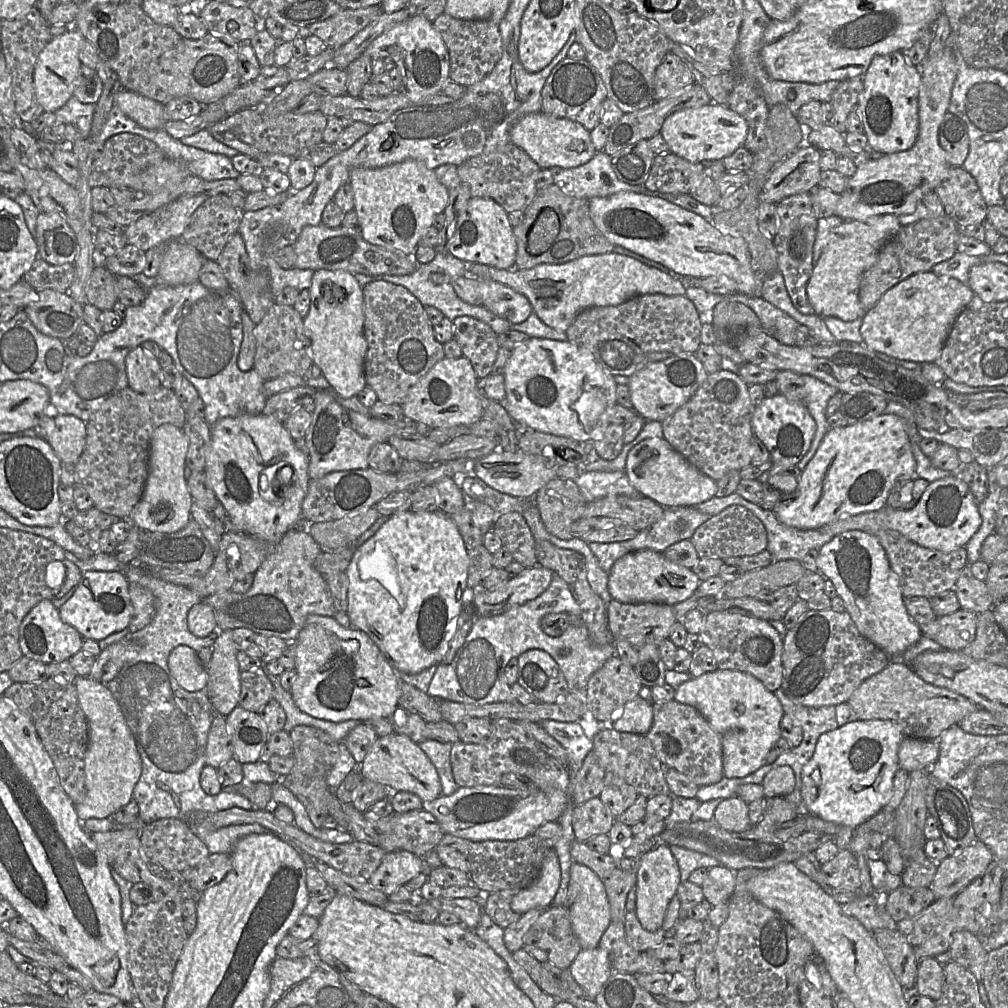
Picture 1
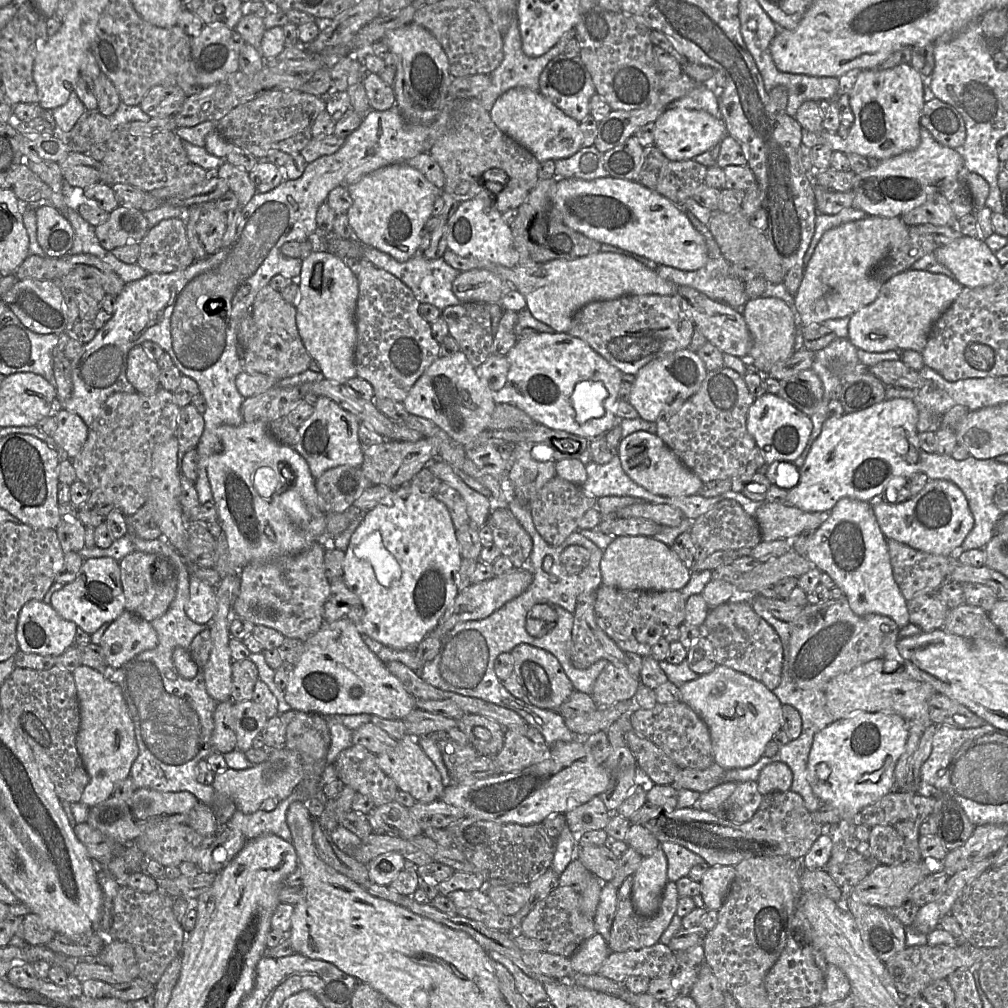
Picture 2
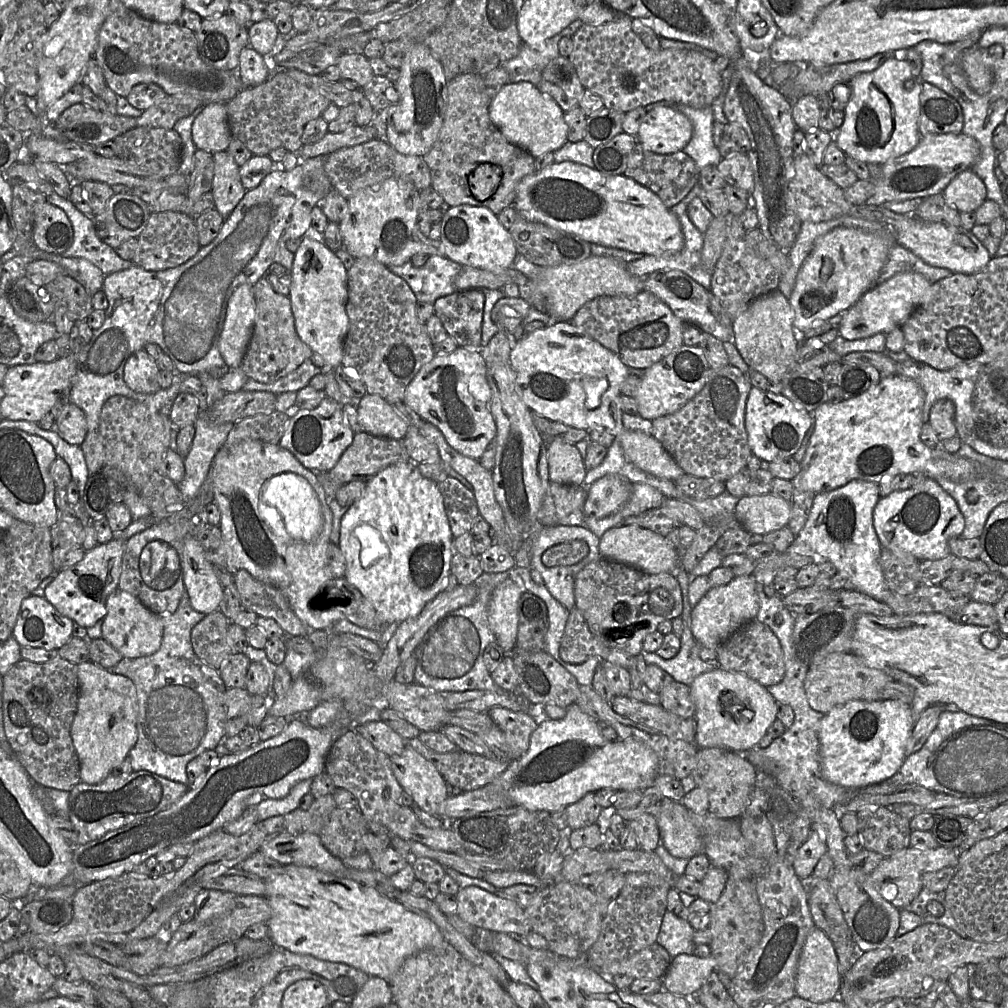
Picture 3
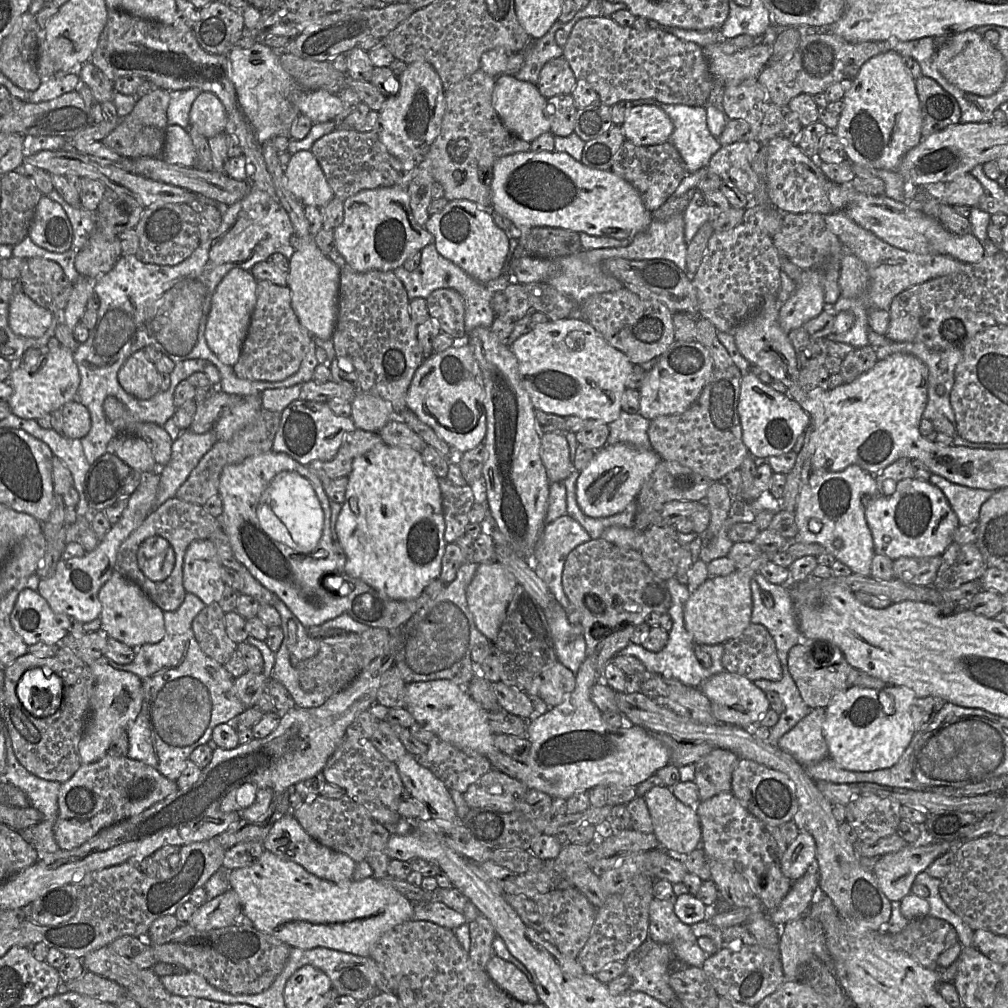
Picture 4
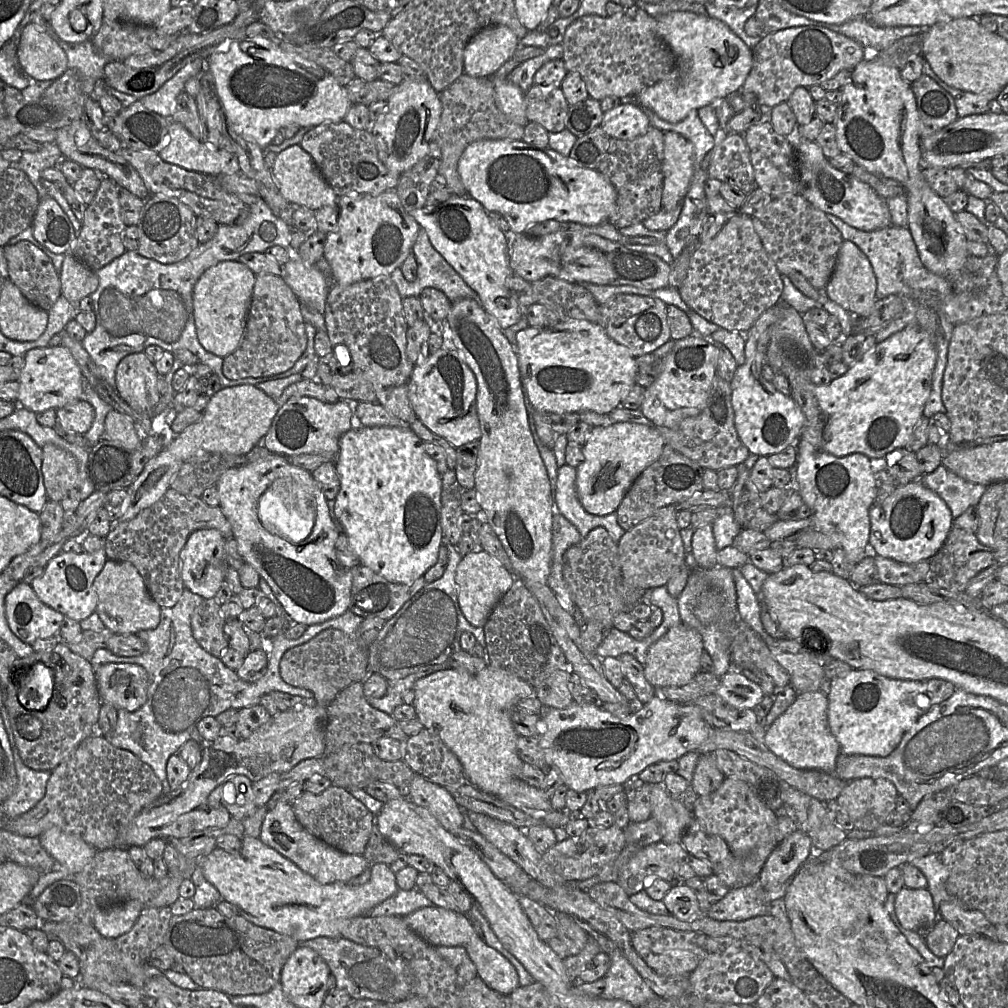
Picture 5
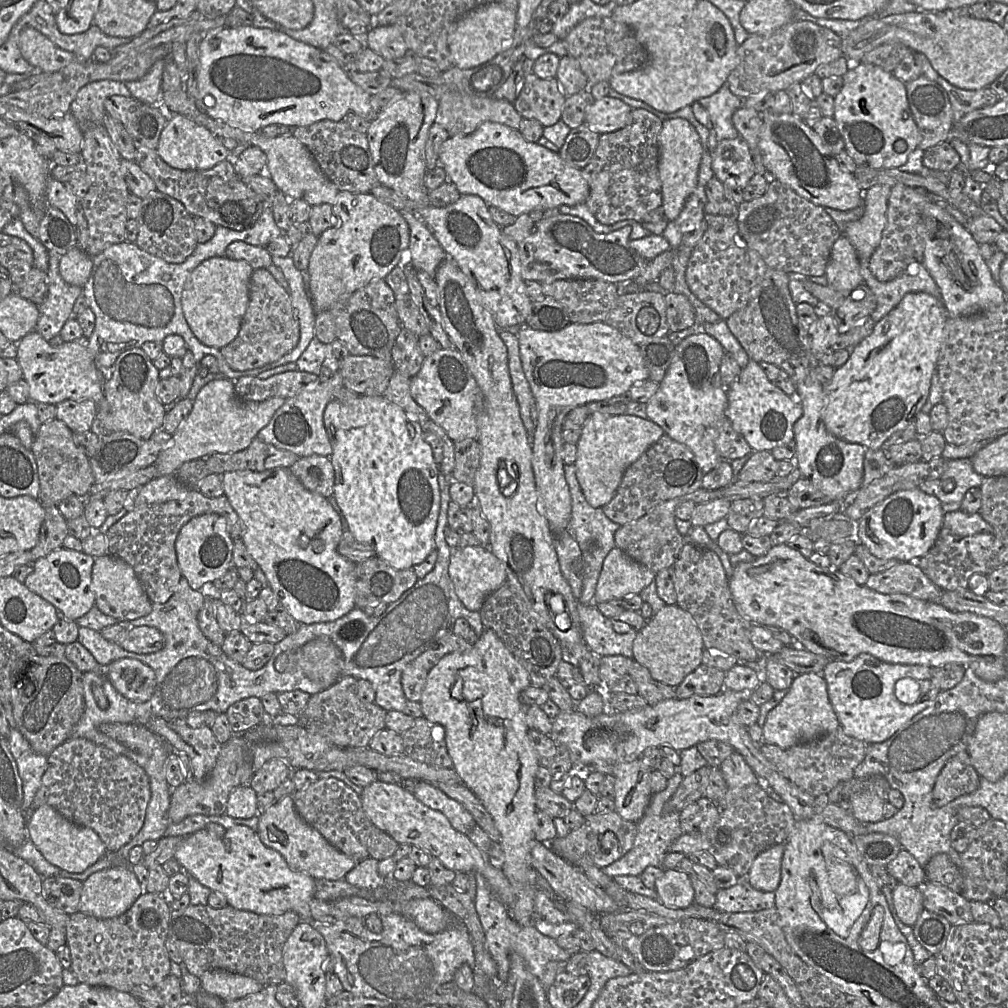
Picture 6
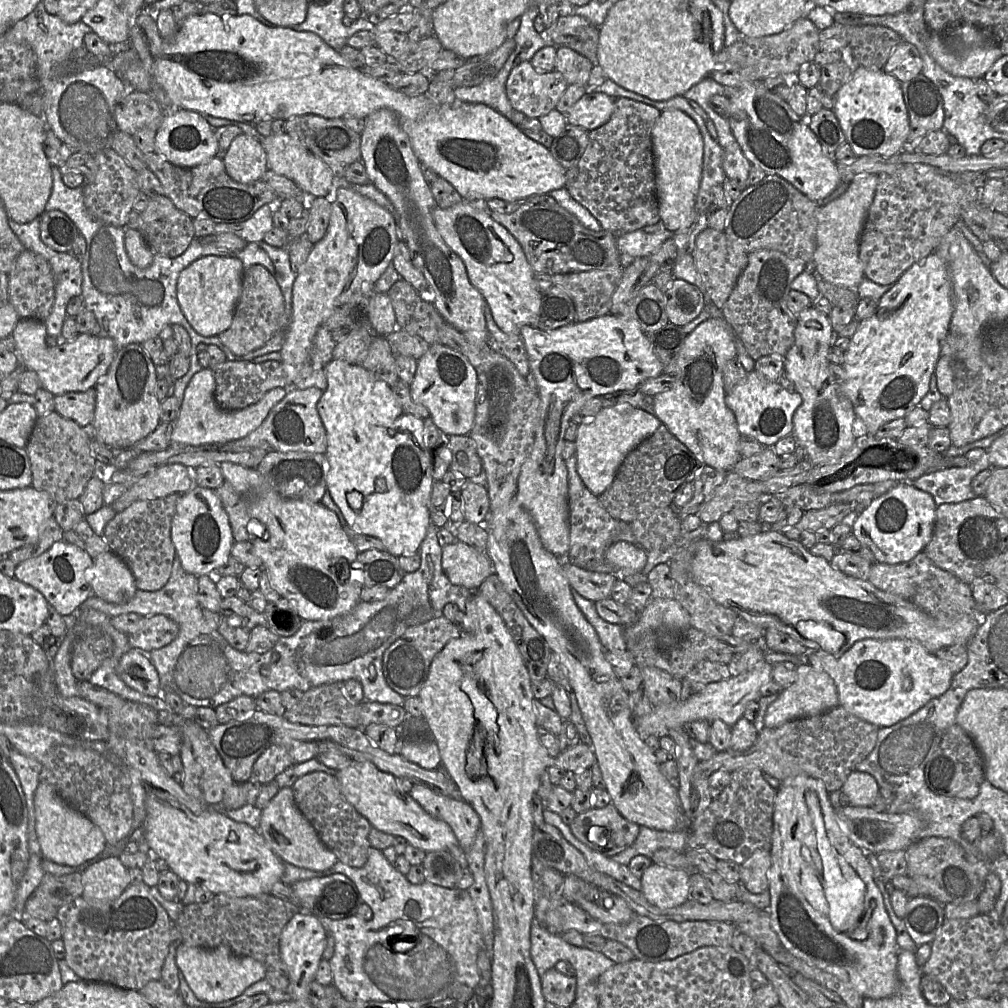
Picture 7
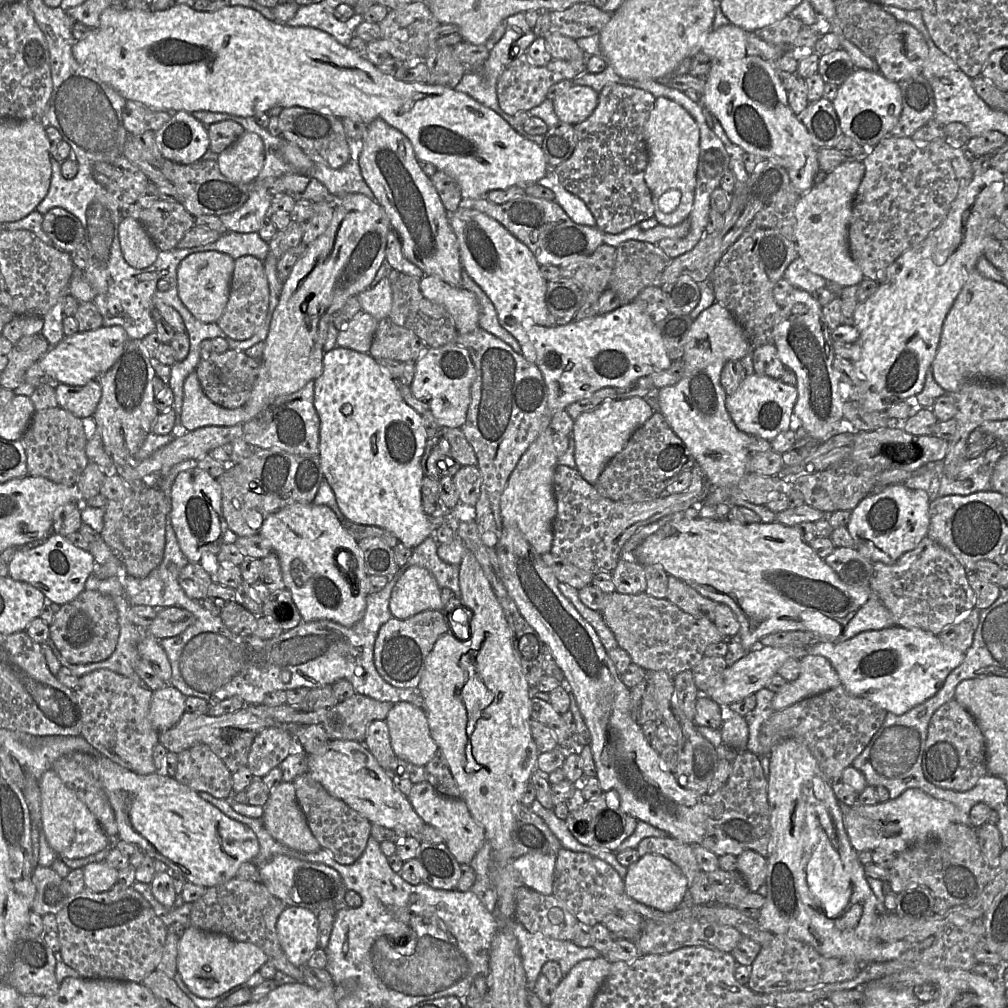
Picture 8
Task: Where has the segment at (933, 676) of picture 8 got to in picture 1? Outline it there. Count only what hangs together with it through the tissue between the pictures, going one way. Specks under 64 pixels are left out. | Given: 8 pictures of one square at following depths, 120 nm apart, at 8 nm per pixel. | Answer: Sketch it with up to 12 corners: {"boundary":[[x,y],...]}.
{"boundary":[[892,720],[821,734],[802,769],[809,815],[857,828],[893,795]]}

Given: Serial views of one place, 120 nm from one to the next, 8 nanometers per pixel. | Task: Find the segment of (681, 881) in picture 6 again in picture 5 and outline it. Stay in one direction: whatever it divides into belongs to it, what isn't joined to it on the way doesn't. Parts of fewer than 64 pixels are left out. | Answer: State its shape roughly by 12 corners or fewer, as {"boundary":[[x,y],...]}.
{"boundary":[[685,882],[671,886],[663,902],[681,921],[702,914]]}

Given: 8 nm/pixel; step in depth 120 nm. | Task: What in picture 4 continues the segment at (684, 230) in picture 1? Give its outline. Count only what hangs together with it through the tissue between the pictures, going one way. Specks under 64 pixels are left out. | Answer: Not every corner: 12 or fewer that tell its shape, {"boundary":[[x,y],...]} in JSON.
{"boundary":[[565,152],[493,165],[491,212],[520,232],[619,240],[652,221],[639,192]]}

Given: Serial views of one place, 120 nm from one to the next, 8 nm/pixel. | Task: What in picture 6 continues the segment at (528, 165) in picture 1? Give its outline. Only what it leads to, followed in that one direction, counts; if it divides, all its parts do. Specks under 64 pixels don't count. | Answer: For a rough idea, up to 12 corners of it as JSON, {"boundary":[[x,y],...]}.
{"boundary":[[449,92],[435,122],[449,136],[471,134],[487,121],[519,130],[513,103]]}

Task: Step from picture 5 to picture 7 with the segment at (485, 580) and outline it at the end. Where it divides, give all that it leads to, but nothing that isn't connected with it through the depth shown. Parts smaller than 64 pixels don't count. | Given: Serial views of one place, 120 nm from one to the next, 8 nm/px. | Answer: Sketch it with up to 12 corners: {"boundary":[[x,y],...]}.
{"boundary":[[456,539],[442,547],[450,582],[476,591],[495,573],[488,554]]}

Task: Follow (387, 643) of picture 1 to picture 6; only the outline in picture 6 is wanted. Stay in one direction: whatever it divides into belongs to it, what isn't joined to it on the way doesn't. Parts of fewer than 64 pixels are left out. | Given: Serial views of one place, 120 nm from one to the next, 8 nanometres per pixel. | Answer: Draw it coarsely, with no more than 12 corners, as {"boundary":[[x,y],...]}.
{"boundary":[[384,396],[333,400],[333,496],[395,569],[435,549],[439,468]]}

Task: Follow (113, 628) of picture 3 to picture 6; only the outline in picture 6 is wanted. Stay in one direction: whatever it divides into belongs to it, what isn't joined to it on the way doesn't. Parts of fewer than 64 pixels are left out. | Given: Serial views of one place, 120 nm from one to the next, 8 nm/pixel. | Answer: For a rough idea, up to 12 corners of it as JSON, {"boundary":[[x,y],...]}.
{"boundary":[[95,558],[95,605],[119,622],[148,615],[152,602],[133,568]]}

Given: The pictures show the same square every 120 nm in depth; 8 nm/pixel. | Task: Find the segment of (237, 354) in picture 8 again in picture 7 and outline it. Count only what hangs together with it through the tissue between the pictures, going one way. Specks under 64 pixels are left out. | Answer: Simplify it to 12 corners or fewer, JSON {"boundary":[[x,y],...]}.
{"boundary":[[226,360],[212,367],[214,399],[235,411],[269,390],[292,387],[276,360]]}

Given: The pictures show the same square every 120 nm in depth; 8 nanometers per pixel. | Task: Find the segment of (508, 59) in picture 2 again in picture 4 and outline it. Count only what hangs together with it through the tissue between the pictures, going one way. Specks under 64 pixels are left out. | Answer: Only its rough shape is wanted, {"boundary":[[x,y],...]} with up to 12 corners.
{"boundary":[[556,21],[543,37],[526,49],[517,80],[537,85],[542,67],[563,56],[555,34]]}

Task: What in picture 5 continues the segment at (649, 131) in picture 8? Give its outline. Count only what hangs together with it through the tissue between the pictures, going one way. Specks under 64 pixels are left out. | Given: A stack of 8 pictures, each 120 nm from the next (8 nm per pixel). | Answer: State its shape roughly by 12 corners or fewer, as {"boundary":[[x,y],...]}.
{"boundary":[[664,132],[662,209],[673,210],[694,174],[693,145]]}

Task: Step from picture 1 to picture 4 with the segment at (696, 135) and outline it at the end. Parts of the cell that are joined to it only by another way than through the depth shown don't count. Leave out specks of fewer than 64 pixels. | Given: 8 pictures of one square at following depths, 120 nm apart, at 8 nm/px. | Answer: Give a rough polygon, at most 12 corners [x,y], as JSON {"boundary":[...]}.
{"boundary":[[654,105],[627,110],[626,140],[642,146],[667,142],[670,117]]}

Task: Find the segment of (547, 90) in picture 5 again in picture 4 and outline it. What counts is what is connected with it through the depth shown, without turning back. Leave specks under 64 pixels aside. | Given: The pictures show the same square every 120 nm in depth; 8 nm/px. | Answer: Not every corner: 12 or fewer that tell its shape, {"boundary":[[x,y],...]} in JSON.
{"boundary":[[571,94],[547,99],[550,133],[574,132],[577,107]]}

